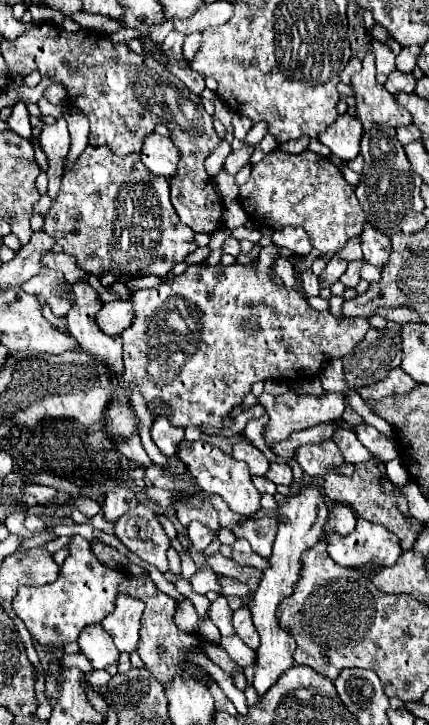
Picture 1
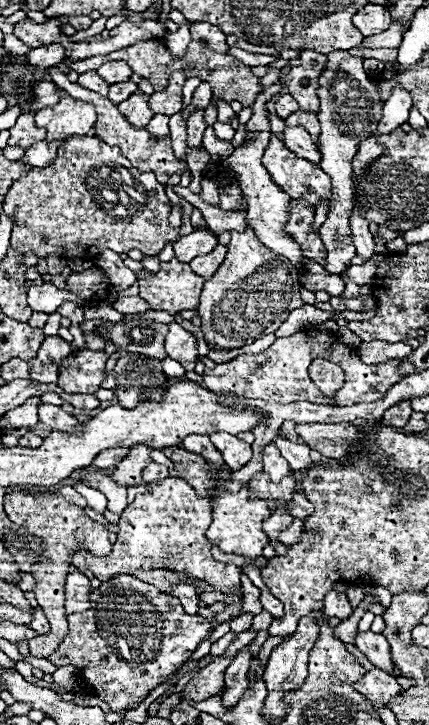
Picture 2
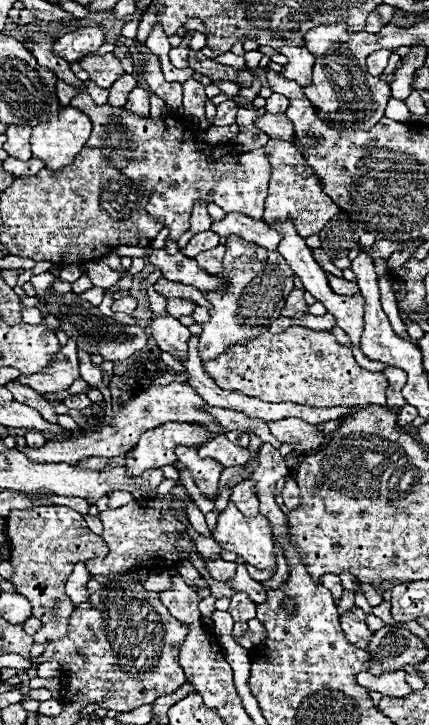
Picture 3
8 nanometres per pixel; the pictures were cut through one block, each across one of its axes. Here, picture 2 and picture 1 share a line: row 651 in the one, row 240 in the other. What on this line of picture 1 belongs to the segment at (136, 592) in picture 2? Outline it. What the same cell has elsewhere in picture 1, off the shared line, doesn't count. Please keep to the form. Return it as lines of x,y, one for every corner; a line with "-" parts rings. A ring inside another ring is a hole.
86,146
74,168
62,176
58,198
46,212
46,222
42,230
54,236
56,244
60,244
66,254
74,256
76,264
84,268
86,274
98,276
102,286
110,286
114,284
114,280
128,282
146,274
166,278
174,264
184,262
184,258
198,248
194,232
180,222
176,210
170,204
168,180
164,176
154,176
140,162
138,154
116,156
106,146

